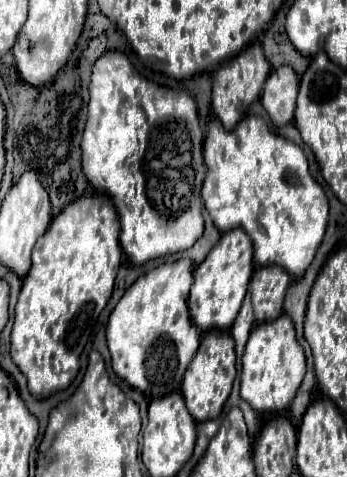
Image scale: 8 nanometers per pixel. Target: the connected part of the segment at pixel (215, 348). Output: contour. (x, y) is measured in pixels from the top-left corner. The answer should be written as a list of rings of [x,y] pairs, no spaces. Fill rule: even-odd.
[[[226,330],[206,332],[182,382],[182,394],[186,398],[186,406],[196,422],[212,420],[222,412],[222,406],[230,396],[234,378],[236,378],[236,352],[232,336]]]

